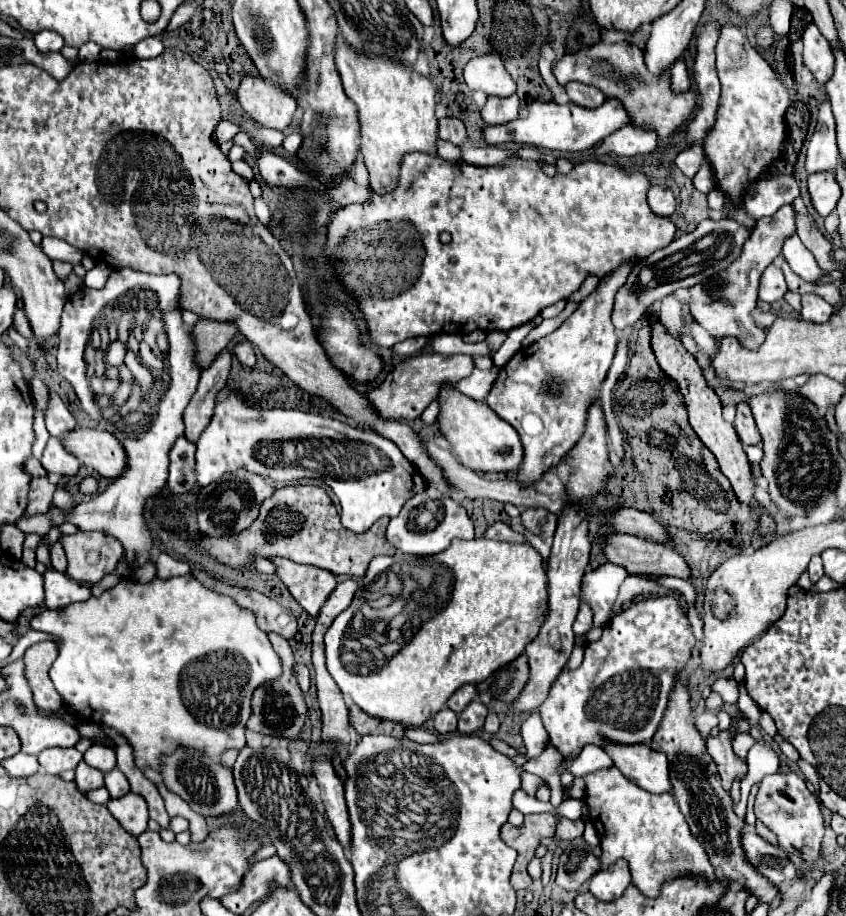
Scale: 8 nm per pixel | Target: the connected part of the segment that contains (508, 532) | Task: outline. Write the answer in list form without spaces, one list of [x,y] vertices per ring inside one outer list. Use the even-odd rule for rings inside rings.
[[[494,522],[492,526],[488,526],[488,530],[484,532],[484,538],[490,538],[490,540],[506,540],[506,542],[526,542],[522,534],[514,532],[504,522]]]

